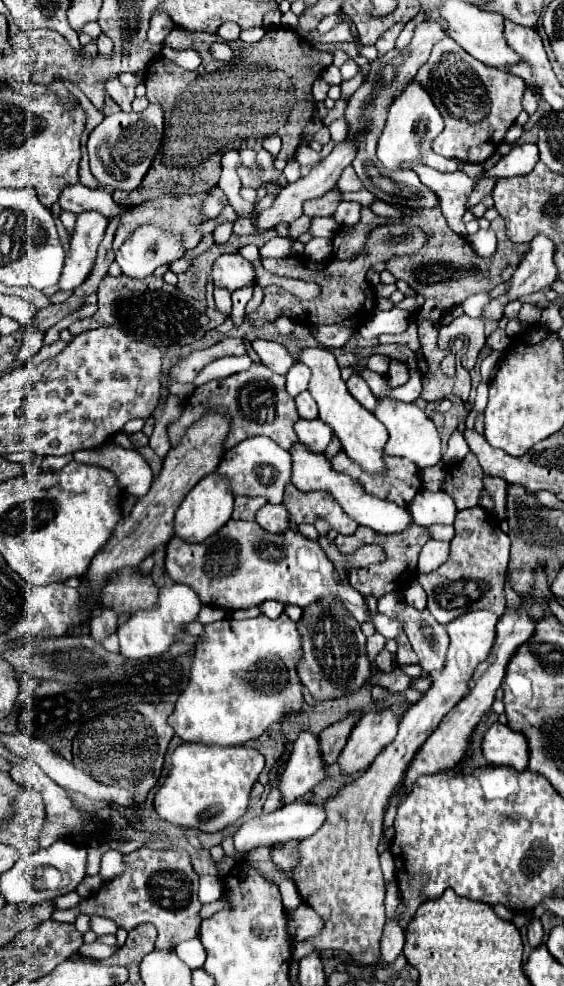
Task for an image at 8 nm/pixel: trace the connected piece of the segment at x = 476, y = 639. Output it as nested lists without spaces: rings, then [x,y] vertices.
[[[474,610],[474,612],[466,612],[462,616],[458,616],[456,620],[452,620],[446,630],[450,636],[450,648],[448,648],[448,658],[446,658],[446,666],[440,672],[432,672],[432,688],[424,694],[424,698],[420,702],[416,702],[414,706],[410,706],[406,710],[406,714],[402,716],[400,724],[398,724],[398,734],[396,738],[382,748],[382,752],[376,756],[376,760],[368,766],[368,770],[354,780],[352,784],[348,784],[344,790],[340,790],[336,796],[332,796],[326,802],[326,812],[328,812],[328,820],[326,824],[310,838],[300,842],[300,862],[294,868],[294,884],[302,896],[302,900],[306,904],[310,904],[326,922],[324,930],[314,936],[308,938],[304,942],[294,942],[292,948],[292,956],[294,960],[304,958],[310,950],[326,950],[326,948],[340,948],[346,950],[356,962],[360,964],[380,964],[380,936],[382,936],[382,928],[386,922],[386,914],[384,914],[384,878],[382,878],[382,870],[380,870],[380,862],[378,862],[378,844],[382,838],[382,820],[384,820],[384,812],[386,812],[386,804],[394,792],[394,788],[400,784],[410,760],[414,758],[414,754],[418,752],[418,748],[426,742],[426,738],[438,728],[440,720],[462,700],[462,696],[466,696],[468,690],[468,682],[472,678],[474,668],[486,660],[494,638],[496,638],[496,622],[498,616],[494,612],[488,610]]]

